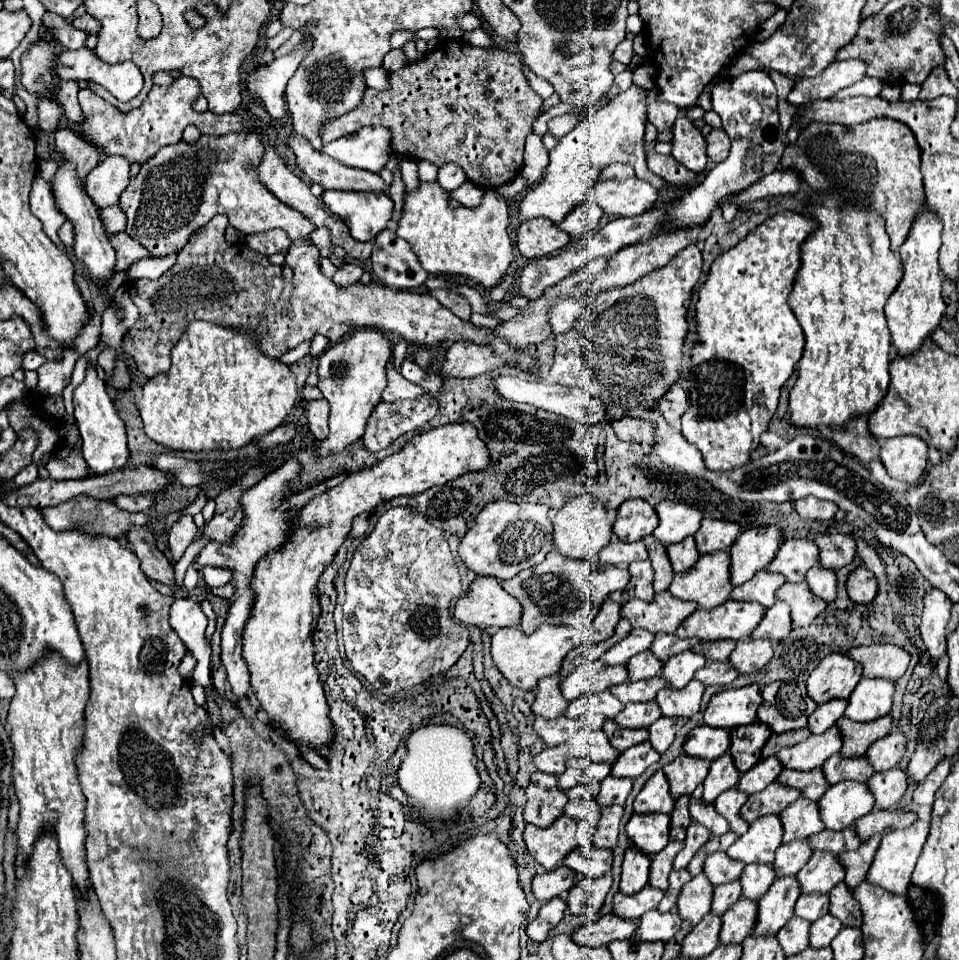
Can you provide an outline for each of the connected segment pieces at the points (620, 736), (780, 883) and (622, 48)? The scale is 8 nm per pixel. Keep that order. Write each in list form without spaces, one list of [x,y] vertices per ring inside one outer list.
[[[612,721],[604,723],[604,733],[608,735],[612,747],[616,747],[620,753],[642,741],[648,741],[648,729],[620,729]]]
[[[794,877],[776,879],[758,901],[758,919],[752,935],[776,935],[794,915],[794,903],[800,897],[800,885]]]
[[[624,39],[618,47],[616,47],[616,51],[614,51],[614,59],[618,59],[618,61],[622,61],[622,63],[630,63],[632,61],[632,57],[634,57],[634,51],[632,51],[632,39]]]

